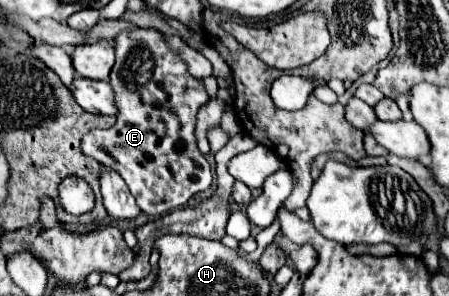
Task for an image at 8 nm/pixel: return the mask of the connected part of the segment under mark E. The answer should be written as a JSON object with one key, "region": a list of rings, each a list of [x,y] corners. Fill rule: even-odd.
{"region":[[[137,27],[129,33],[119,33],[115,39],[117,61],[111,71],[109,83],[115,89],[117,99],[117,123],[111,129],[93,129],[81,141],[81,151],[87,157],[97,159],[99,163],[115,169],[127,183],[131,195],[145,215],[161,217],[177,207],[183,207],[193,195],[205,191],[211,185],[211,165],[201,155],[195,137],[197,113],[203,105],[209,103],[209,95],[201,79],[189,75],[189,69],[181,55],[175,49],[169,49],[163,33],[155,29]]]}

